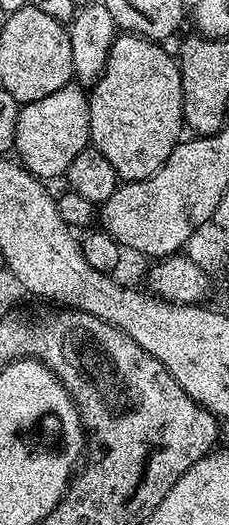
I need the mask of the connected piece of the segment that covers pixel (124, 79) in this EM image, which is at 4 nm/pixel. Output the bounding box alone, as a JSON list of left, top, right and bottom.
[88,33,184,182]

